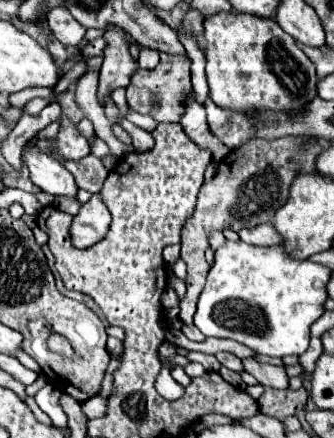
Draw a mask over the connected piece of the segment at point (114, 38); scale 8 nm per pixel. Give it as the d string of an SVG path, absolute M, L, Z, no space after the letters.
M109 25L105 31L109 47L105 49L105 61L99 73L97 99L101 105L107 105L111 93L119 87L127 87L131 73L137 69L137 63L129 55L129 43L125 41L125 31L121 27Z

